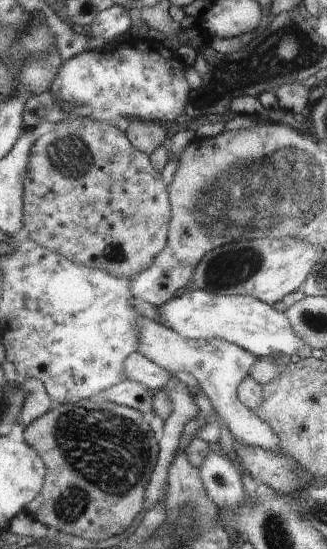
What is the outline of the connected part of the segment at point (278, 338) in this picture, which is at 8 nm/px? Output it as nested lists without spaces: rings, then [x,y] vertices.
[[[193,290],[178,297],[175,295],[175,298],[157,308],[160,315],[157,323],[163,324],[163,327],[175,331],[177,335],[182,335],[185,339],[194,339],[195,341],[213,338],[222,339],[250,351],[255,357],[262,357],[263,359],[273,359],[278,356],[289,359],[295,353],[308,353],[306,343],[303,343],[303,339],[299,339],[299,336],[295,335],[294,328],[290,324],[290,318],[285,315],[285,312],[275,310],[270,304],[263,303],[263,300],[259,300],[255,296],[213,295],[213,293],[205,290]]]

